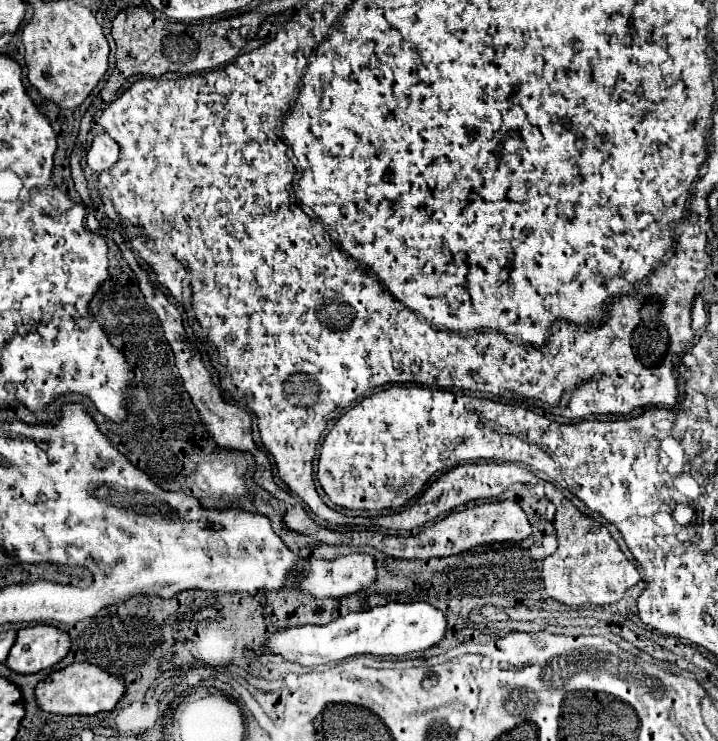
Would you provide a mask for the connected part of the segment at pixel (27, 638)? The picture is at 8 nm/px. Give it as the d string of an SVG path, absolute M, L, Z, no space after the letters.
M35 625L17 631L15 645L5 665L21 675L53 667L71 649L67 633L51 625Z

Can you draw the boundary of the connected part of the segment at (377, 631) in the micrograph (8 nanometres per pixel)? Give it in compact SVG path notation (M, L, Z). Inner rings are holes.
M387 603L383 607L373 607L363 613L347 613L339 615L327 625L299 625L275 631L265 639L263 647L281 655L285 661L299 663L303 667L317 667L341 661L351 655L411 655L417 651L425 651L439 643L445 635L445 615L433 605L419 603Z

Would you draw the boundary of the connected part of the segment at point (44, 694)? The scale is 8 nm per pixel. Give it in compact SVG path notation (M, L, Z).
M87 663L67 665L65 669L53 671L35 687L35 699L39 709L55 715L95 715L101 711L111 711L121 699L121 695L123 695L123 681Z

